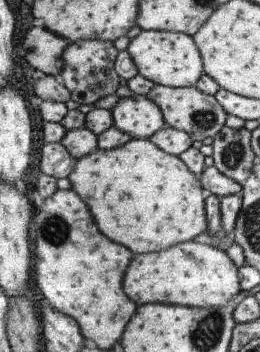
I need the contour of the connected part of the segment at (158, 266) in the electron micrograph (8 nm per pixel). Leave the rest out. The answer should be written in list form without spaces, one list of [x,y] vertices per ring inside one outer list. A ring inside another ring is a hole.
[[[188,240],[165,250],[133,254],[123,277],[123,290],[137,306],[154,302],[195,308],[227,306],[241,291],[238,270],[227,252]]]

